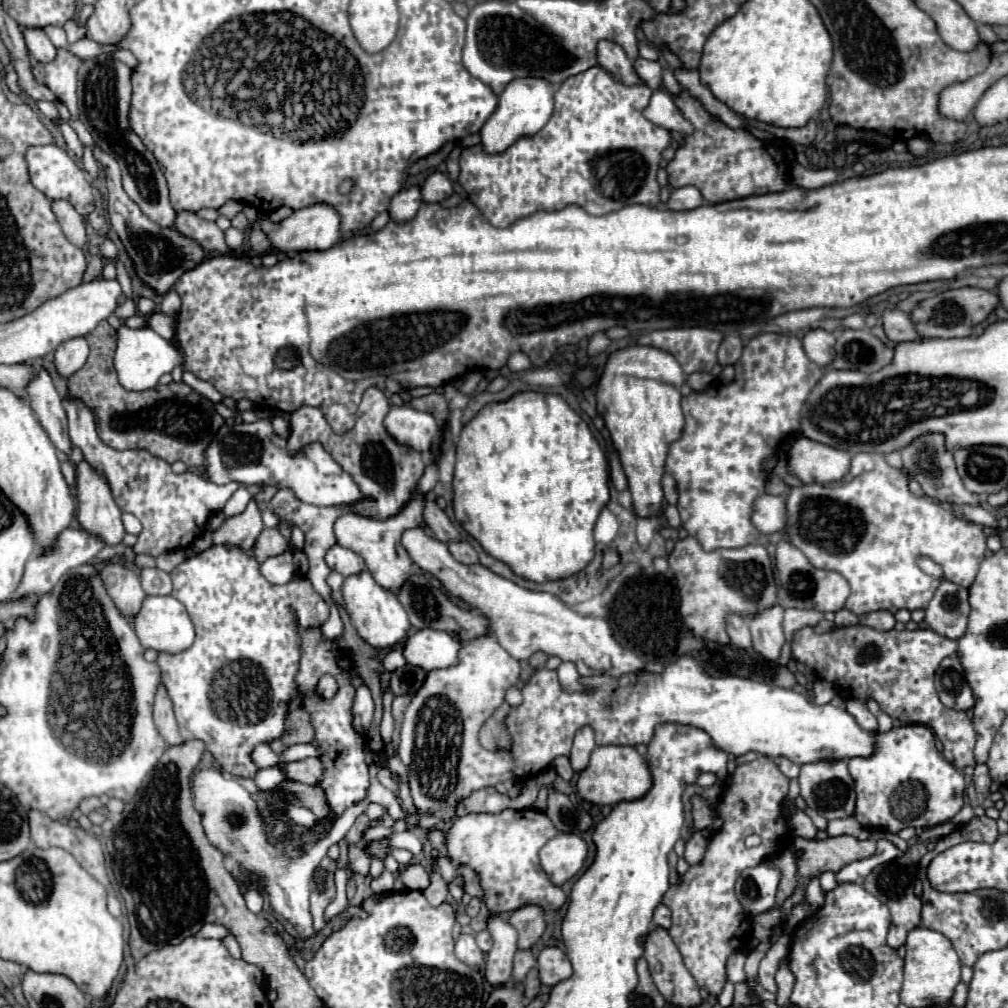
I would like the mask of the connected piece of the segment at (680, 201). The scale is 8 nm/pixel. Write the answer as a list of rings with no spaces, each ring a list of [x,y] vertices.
[[[687,185],[687,187],[675,189],[665,207],[673,209],[673,211],[685,211],[685,209],[695,209],[701,203],[703,203],[701,193],[697,193],[697,189],[693,189],[691,185]]]

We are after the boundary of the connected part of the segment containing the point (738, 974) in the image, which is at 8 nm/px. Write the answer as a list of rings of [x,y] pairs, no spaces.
[[[735,951],[735,953],[727,959],[727,979],[729,979],[731,983],[739,983],[739,981],[745,979],[745,973],[743,973],[745,957],[747,957],[745,951]]]

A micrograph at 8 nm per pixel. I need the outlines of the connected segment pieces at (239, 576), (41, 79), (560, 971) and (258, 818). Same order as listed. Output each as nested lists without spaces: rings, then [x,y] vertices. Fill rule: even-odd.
[[[213,545],[189,559],[185,559],[173,573],[173,591],[171,595],[181,601],[195,625],[195,643],[181,651],[181,653],[159,653],[157,655],[157,665],[161,665],[161,679],[163,685],[167,687],[167,693],[173,701],[175,707],[175,717],[181,719],[181,725],[191,733],[191,735],[201,735],[205,749],[215,757],[217,765],[237,777],[249,777],[253,779],[253,775],[259,771],[259,767],[255,765],[255,761],[251,759],[253,749],[259,743],[271,743],[275,739],[279,739],[285,731],[287,731],[287,713],[289,713],[289,701],[297,695],[297,683],[295,683],[295,675],[299,671],[299,659],[301,659],[301,637],[299,637],[299,629],[311,629],[311,627],[321,627],[327,619],[329,619],[329,603],[323,601],[323,597],[313,589],[311,581],[307,577],[293,577],[289,583],[285,585],[273,585],[269,583],[261,571],[259,571],[259,563],[255,561],[255,557],[251,557],[247,551],[239,549],[239,547],[225,547],[225,545]]]
[[[57,49],[57,57],[49,63],[37,63],[33,77],[37,83],[49,87],[61,103],[67,105],[71,119],[79,119],[77,109],[77,69],[83,65],[81,57],[75,57],[67,49]]]
[[[545,947],[537,957],[537,969],[545,985],[557,985],[571,975],[571,963],[559,947]]]
[[[217,767],[211,769],[197,769],[191,777],[191,791],[195,801],[195,811],[201,815],[201,825],[205,829],[207,839],[225,855],[233,857],[237,863],[241,863],[247,873],[257,875],[257,887],[261,887],[267,893],[267,899],[275,913],[285,917],[299,933],[299,937],[309,939],[313,929],[313,917],[309,911],[309,889],[311,889],[311,877],[319,861],[325,857],[327,849],[333,843],[339,843],[345,833],[351,829],[355,819],[367,809],[369,799],[361,799],[353,803],[347,811],[341,813],[341,817],[333,823],[331,831],[321,839],[315,841],[311,849],[307,851],[289,851],[289,857],[281,855],[275,845],[267,841],[267,835],[263,831],[263,815],[257,811],[255,801],[251,795],[231,779],[225,779],[223,773]]]

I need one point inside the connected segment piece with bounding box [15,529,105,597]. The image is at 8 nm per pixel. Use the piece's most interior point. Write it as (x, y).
(75, 547)

